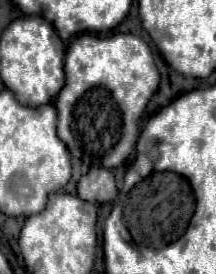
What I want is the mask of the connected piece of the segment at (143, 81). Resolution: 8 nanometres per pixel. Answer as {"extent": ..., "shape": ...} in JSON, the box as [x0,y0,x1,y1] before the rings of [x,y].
{"extent":[54,34,160,168],"shape":[[[80,34],[68,46],[64,72],[66,72],[66,82],[54,102],[58,110],[60,140],[64,140],[64,144],[68,144],[70,154],[74,158],[80,158],[86,166],[92,164],[104,168],[120,166],[136,146],[136,140],[140,136],[138,122],[160,82],[160,74],[152,60],[150,46],[140,36],[134,34],[112,34],[112,36]]]}

